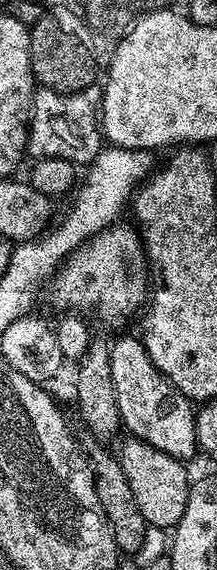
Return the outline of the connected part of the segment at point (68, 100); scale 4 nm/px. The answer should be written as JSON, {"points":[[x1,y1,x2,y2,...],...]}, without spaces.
{"points":[[97,84,89,85,78,93,58,93,55,89,35,88,34,101,30,104,30,123,28,126,28,153,31,158,55,157,71,161,76,167,85,167,104,147,100,128,100,106,102,91]]}

